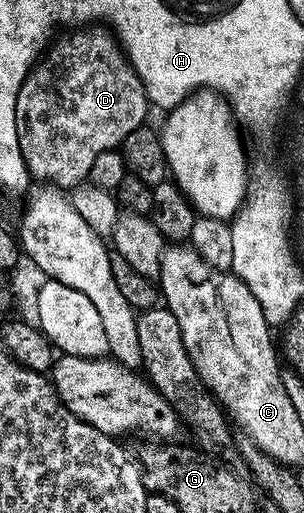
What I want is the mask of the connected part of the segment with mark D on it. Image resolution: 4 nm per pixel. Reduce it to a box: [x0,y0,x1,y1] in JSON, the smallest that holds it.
[16,25,152,189]

